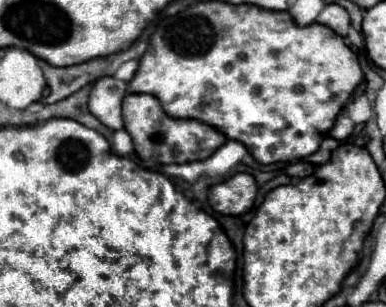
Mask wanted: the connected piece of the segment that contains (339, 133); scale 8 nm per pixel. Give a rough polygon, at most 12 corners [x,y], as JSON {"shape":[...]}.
{"shape":[[341,111],[329,135],[345,141],[353,135],[355,123]]}

